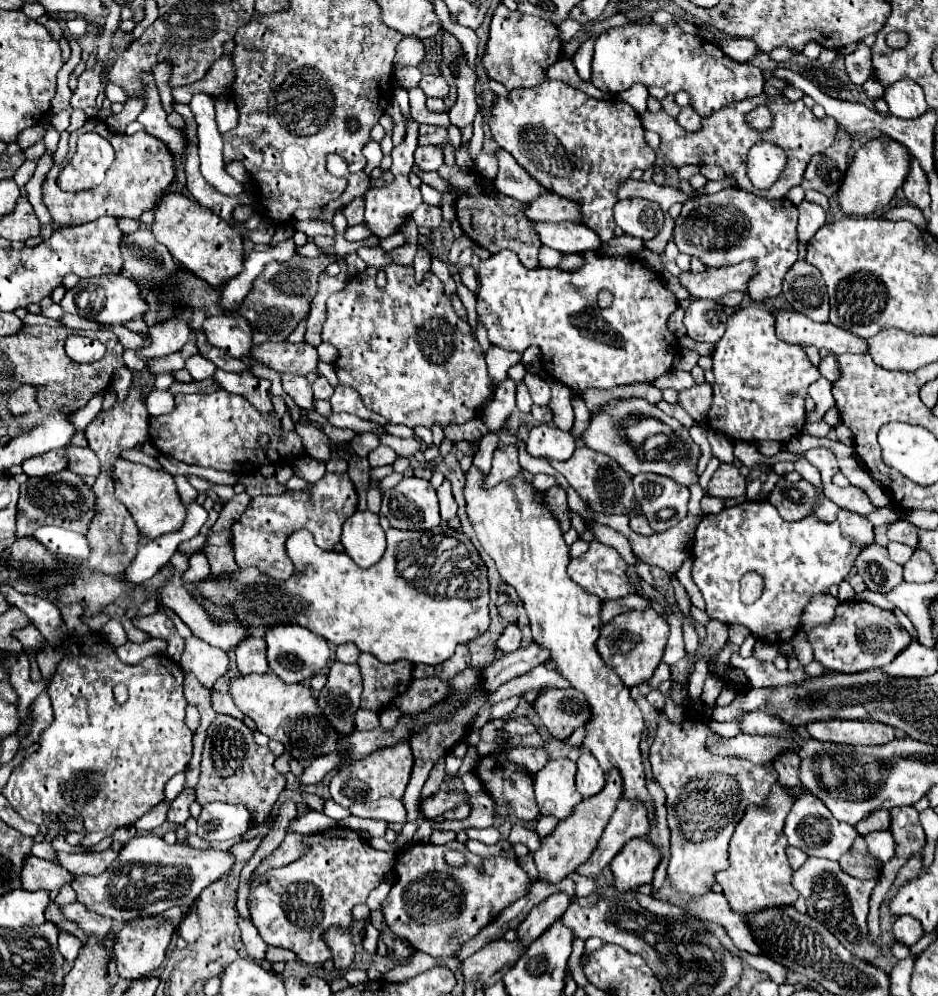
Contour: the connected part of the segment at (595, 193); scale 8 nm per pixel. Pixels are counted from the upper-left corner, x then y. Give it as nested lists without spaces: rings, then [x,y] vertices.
[[[545,79],[545,85],[537,85],[537,89],[517,89],[511,91],[511,99],[497,99],[489,125],[495,141],[509,151],[541,185],[561,197],[579,201],[583,223],[591,227],[603,243],[609,243],[614,237],[613,207],[619,181],[629,179],[635,169],[645,171],[655,165],[655,151],[647,147],[643,139],[645,129],[641,127],[637,111],[629,103],[619,99],[591,99],[561,81]]]

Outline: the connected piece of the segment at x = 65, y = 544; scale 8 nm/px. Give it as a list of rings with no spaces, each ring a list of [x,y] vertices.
[[[41,527],[37,533],[33,533],[33,537],[37,537],[37,541],[41,541],[41,545],[53,553],[77,557],[79,561],[87,561],[89,557],[87,539],[81,533],[73,533],[61,527]]]

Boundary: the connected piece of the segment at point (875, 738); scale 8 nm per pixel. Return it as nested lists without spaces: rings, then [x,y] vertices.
[[[811,721],[805,725],[807,733],[817,741],[847,743],[847,745],[885,745],[895,739],[895,731],[889,725],[875,721]]]

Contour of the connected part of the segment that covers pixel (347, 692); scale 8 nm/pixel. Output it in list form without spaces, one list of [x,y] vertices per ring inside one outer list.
[[[335,661],[329,671],[327,685],[319,693],[319,707],[329,723],[341,737],[355,731],[355,713],[359,711],[361,703],[361,673],[359,667]]]

